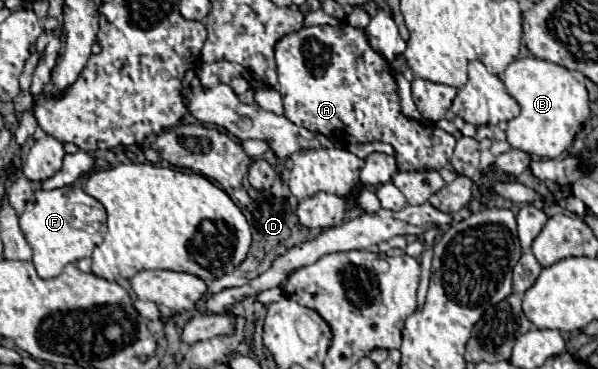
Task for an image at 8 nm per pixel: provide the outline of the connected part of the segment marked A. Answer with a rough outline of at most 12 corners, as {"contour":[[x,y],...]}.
{"contour":[[362,29],[276,43],[284,115],[402,171],[442,169],[454,137],[400,113]]}

